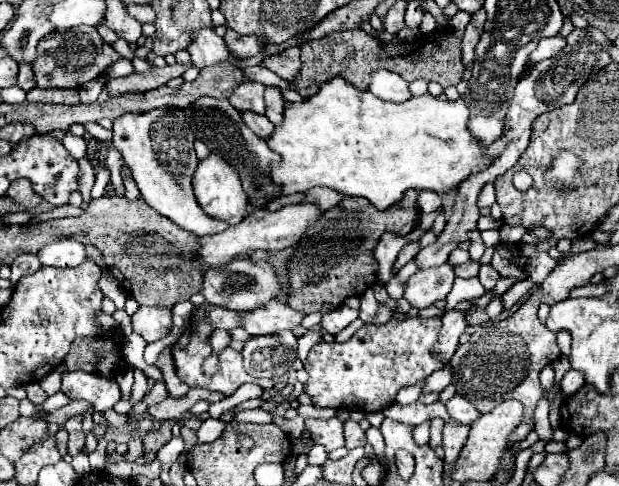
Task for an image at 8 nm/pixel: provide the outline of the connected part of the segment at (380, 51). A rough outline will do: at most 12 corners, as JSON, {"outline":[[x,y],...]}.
{"outline":[[359,30],[301,44],[293,82],[313,96],[335,76],[367,90],[387,68],[457,86],[459,38],[437,30],[381,42]]}

